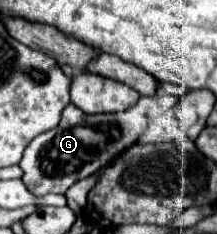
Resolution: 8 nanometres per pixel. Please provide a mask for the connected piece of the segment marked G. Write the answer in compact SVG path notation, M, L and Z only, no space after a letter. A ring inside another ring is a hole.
M141 96L129 110L113 114L85 114L73 104L67 104L61 114L61 122L53 130L33 138L25 148L23 160L19 164L25 172L25 186L33 188L33 194L37 196L49 192L65 194L75 182L105 168L125 148L131 148L159 112L161 108L155 96Z

